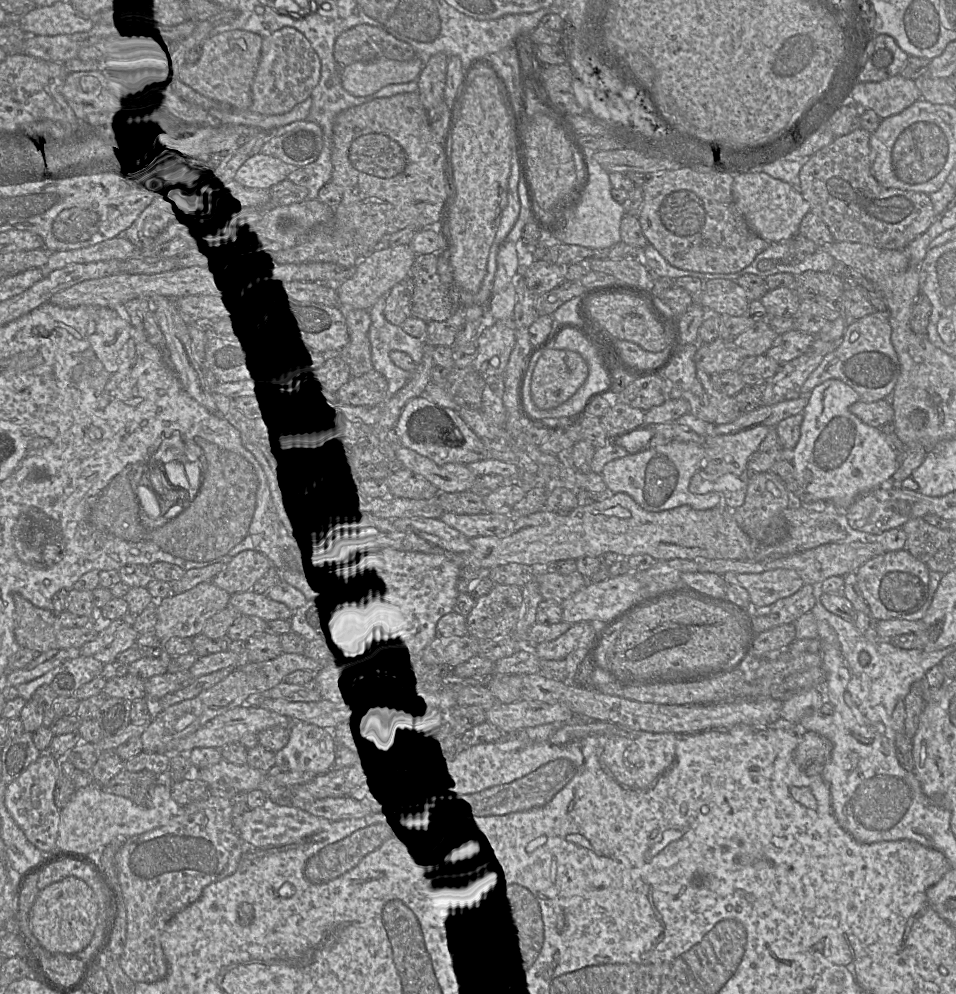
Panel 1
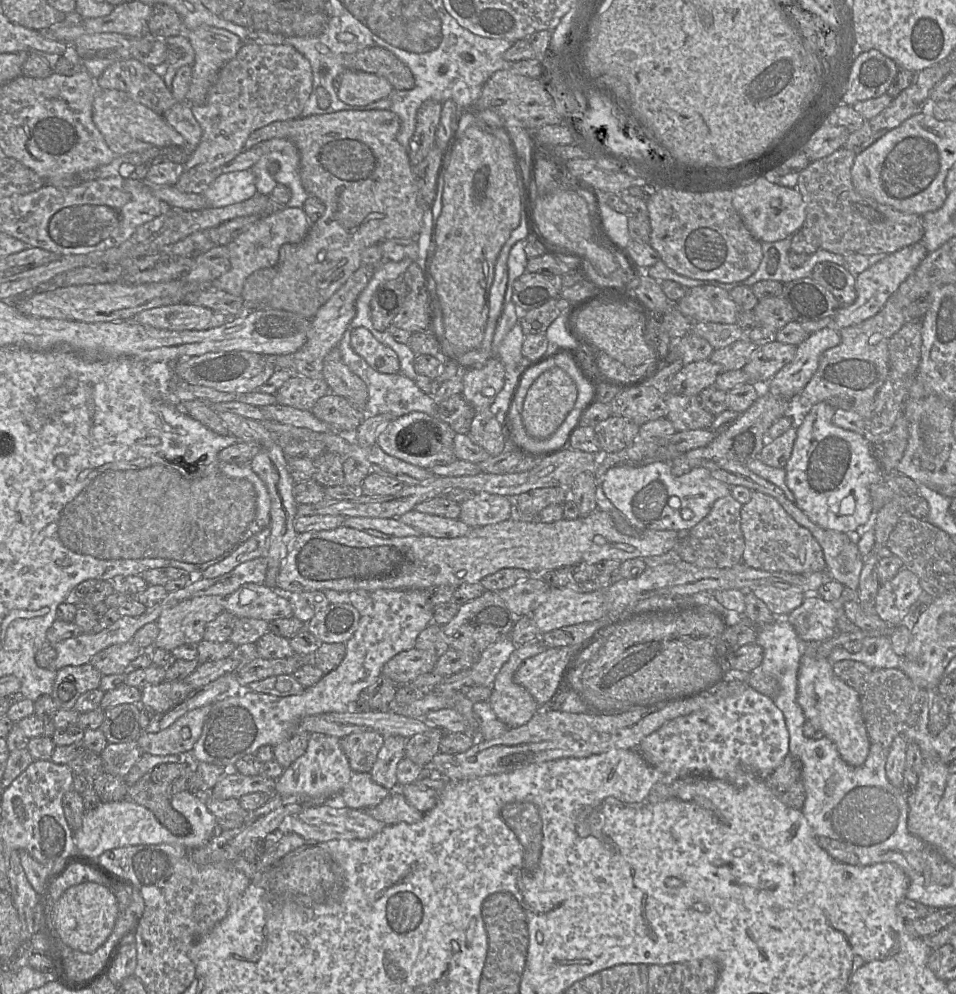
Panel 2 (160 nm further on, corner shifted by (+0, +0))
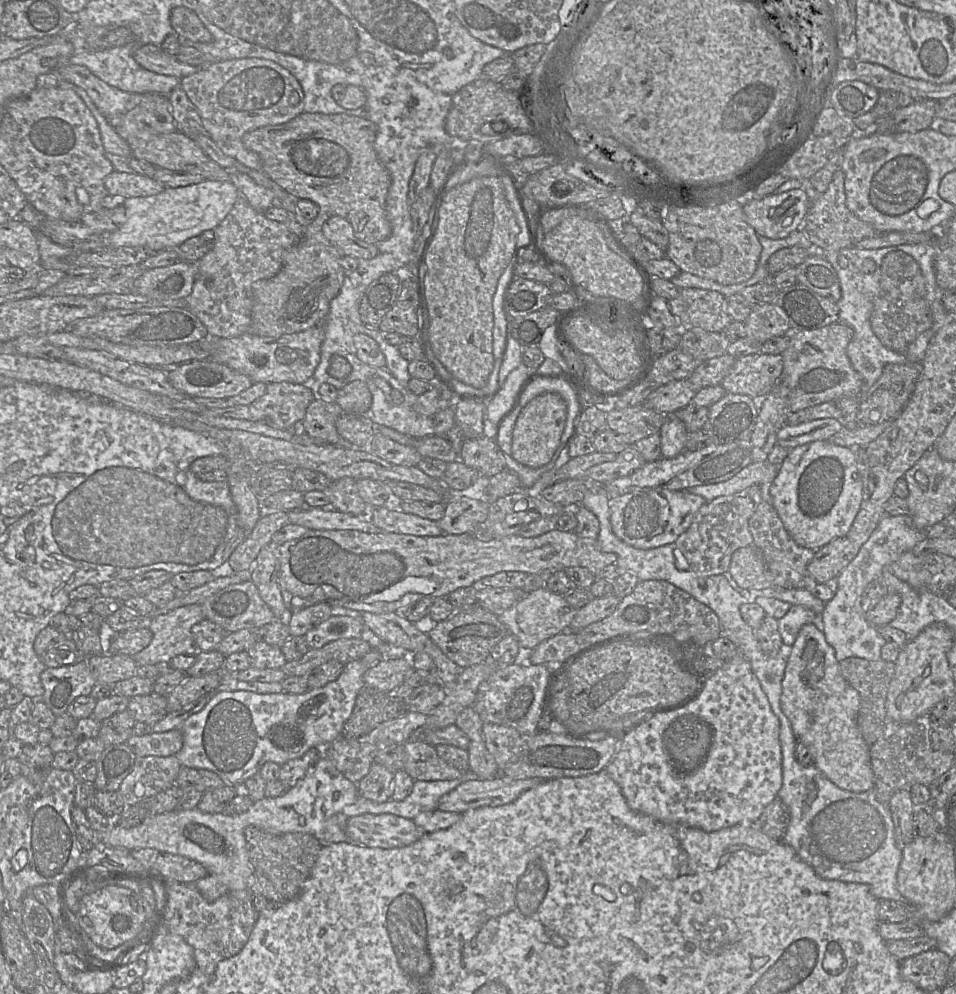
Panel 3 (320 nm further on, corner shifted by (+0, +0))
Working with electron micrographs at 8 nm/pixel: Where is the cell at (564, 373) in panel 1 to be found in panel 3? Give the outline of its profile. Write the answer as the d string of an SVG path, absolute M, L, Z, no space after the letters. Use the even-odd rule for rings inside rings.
M544 393L528 402L520 411L514 427L511 456L533 469L548 464L559 446L566 419L567 405L558 393Z

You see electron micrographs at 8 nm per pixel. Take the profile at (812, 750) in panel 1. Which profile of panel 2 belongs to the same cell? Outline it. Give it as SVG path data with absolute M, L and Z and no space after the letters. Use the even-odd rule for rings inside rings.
M788 754L766 779L774 794L793 809L802 809L806 797L801 769L801 762Z

